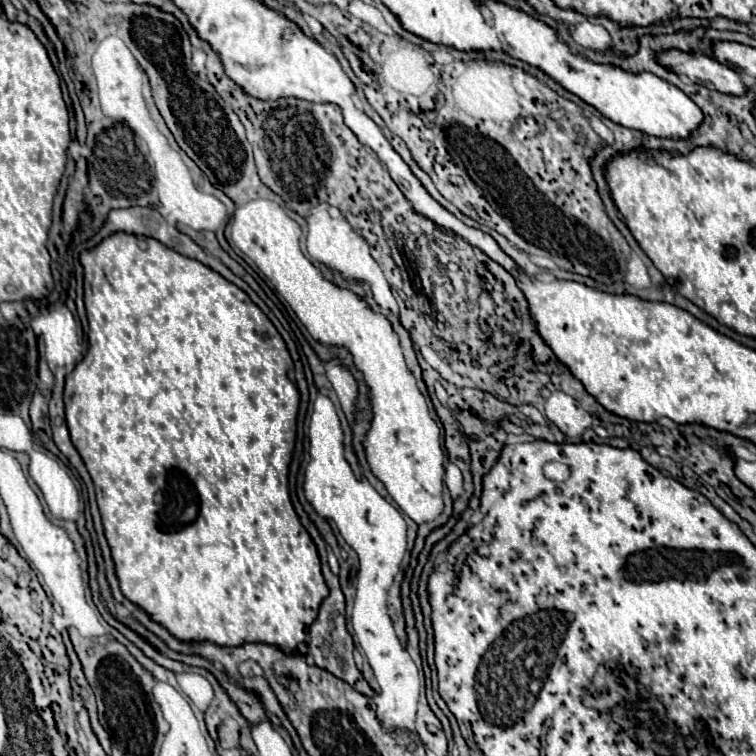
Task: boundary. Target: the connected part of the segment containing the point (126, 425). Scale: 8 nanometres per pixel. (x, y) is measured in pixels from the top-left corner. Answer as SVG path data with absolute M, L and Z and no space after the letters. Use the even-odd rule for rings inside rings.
M116 233L104 239L96 249L82 253L80 263L84 267L84 303L90 323L88 353L74 367L74 371L66 375L64 387L70 439L94 481L102 527L112 551L120 591L128 601L144 609L152 621L160 623L180 641L212 641L220 647L266 643L278 645L282 653L294 653L296 647L304 643L308 627L316 619L322 599L328 595L328 587L320 571L316 547L298 521L288 495L288 465L296 441L296 415L300 403L298 387L288 377L288 371L292 371L292 359L280 333L242 289L200 261L170 251L154 239L146 239L144 243L146 247L142 249L136 235ZM156 491L166 493L166 503L162 505L166 509L162 511L162 529L158 527L160 505L154 503Z

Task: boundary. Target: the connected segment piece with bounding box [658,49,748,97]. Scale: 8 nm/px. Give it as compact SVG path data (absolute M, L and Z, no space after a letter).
M670 49L658 55L658 61L678 75L686 75L690 81L704 85L708 89L716 89L720 93L728 93L734 97L742 97L748 93L748 87L742 83L740 73L720 65L716 59L708 55L684 53L678 49Z

